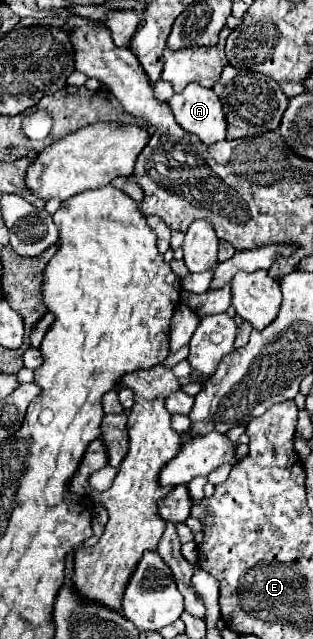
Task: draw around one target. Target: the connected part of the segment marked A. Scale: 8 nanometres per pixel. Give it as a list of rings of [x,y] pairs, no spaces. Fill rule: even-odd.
[[[189,84],[181,94],[175,94],[169,100],[177,124],[195,134],[203,144],[211,146],[219,140],[225,140],[225,112],[223,104],[211,88],[201,84]]]

